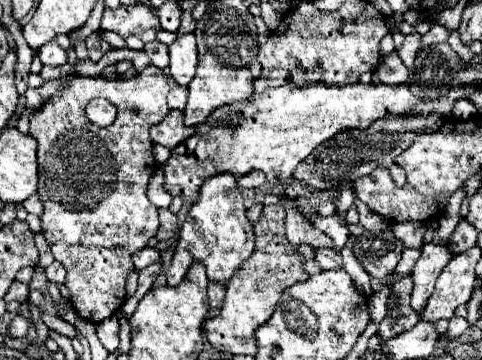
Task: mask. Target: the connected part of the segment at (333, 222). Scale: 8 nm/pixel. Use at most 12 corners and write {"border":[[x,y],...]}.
{"border":[[333,197],[331,217],[311,215],[313,227],[329,235],[337,251],[347,243],[347,221],[339,215],[339,197]]}

